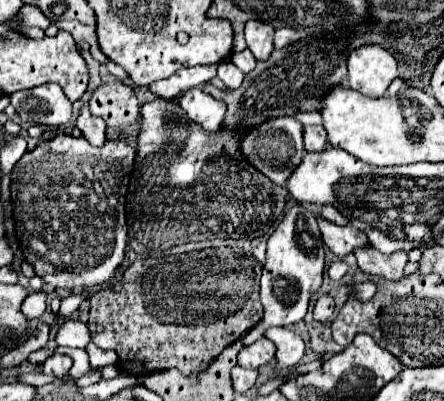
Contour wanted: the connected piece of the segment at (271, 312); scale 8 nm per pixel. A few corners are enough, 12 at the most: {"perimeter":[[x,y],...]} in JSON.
{"perimeter":[[295,204],[267,244],[265,316],[245,338],[293,326],[323,278],[311,206]]}

